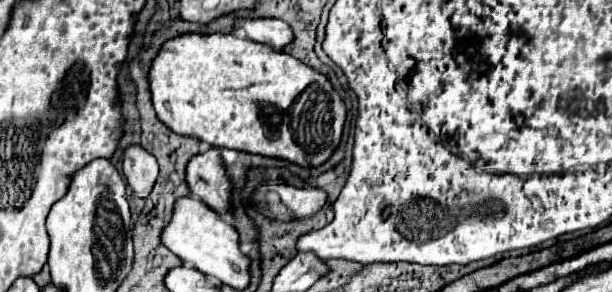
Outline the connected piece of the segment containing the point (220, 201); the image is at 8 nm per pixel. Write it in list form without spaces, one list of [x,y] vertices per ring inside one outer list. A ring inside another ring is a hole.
[[[219,149],[195,155],[187,165],[187,185],[191,195],[201,199],[217,213],[231,213],[233,195],[231,181],[225,173],[225,163]]]

